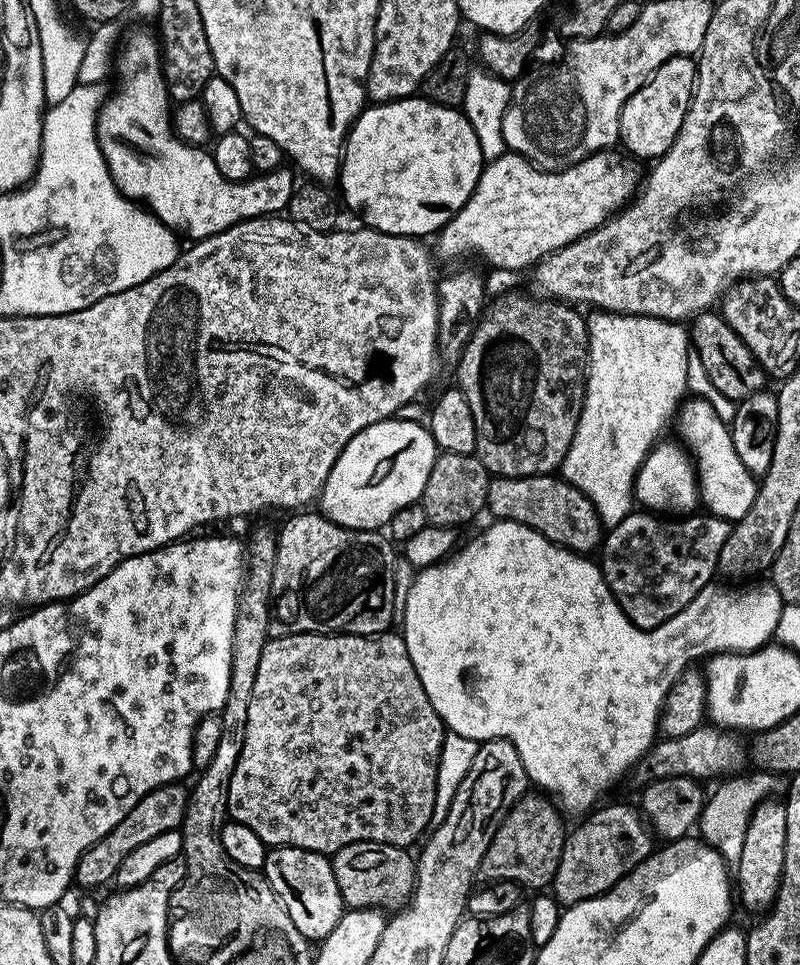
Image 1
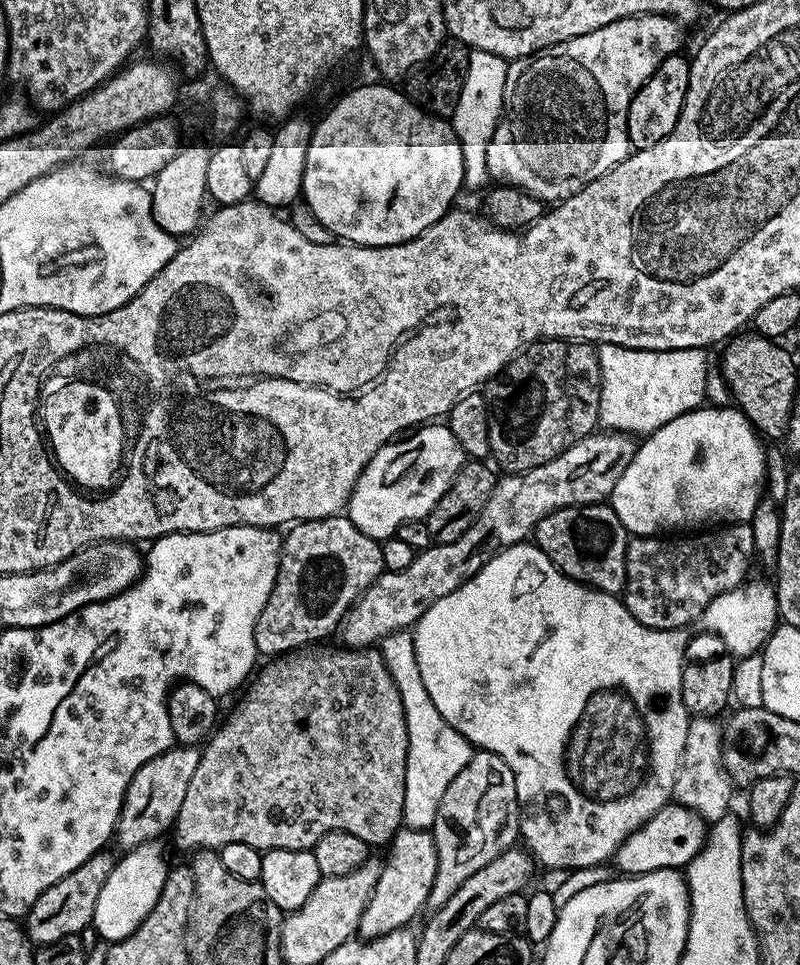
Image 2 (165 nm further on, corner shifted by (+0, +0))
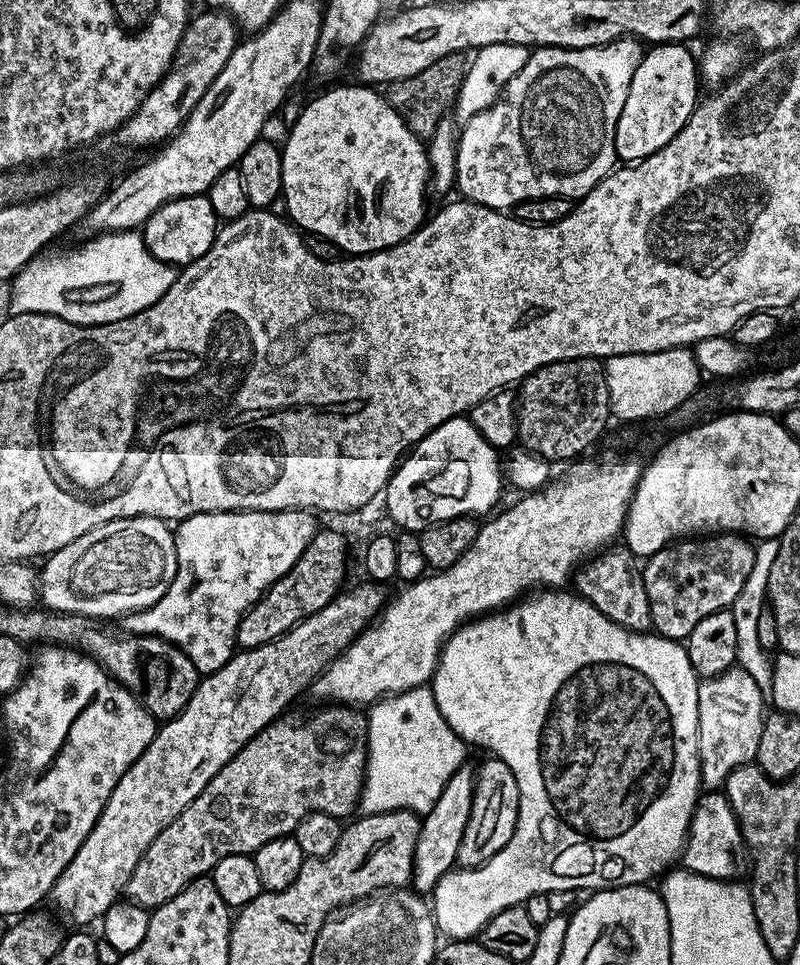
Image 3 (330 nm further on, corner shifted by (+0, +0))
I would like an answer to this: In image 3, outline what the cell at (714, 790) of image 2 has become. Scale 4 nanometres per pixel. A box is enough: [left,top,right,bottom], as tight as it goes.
[696,666,766,789]

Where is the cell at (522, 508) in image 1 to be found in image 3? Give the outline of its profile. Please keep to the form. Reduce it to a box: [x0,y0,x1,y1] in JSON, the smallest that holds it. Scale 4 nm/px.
[575,546,653,633]

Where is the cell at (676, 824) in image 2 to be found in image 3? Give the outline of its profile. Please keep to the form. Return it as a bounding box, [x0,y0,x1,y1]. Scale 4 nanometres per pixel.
[682,790,746,880]

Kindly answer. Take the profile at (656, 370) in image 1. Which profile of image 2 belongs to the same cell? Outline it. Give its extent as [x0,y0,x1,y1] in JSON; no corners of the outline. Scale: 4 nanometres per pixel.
[600,344,710,434]

